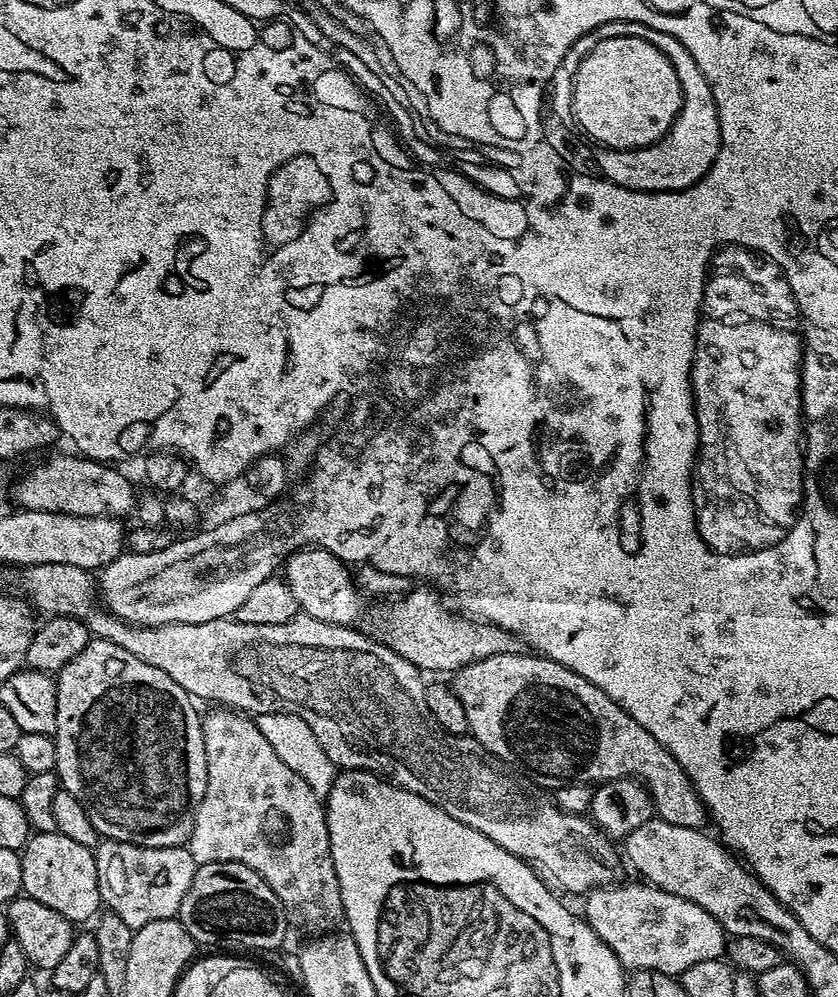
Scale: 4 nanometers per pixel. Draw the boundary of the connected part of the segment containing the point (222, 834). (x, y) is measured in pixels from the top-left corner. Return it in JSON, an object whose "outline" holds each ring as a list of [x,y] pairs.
{"outline":[[[236,710],[216,711],[220,712],[212,712],[209,716],[205,715],[202,720],[204,726],[204,741],[206,742],[208,781],[206,782],[206,794],[202,798],[202,802],[196,811],[194,826],[192,827],[192,836],[188,839],[186,845],[194,858],[194,862],[197,866],[209,864],[210,862],[242,862],[246,866],[250,866],[250,870],[257,872],[258,875],[268,883],[270,890],[274,890],[274,894],[278,894],[282,906],[291,913],[293,917],[301,916],[301,926],[304,927],[306,931],[312,932],[308,934],[335,933],[337,929],[339,929],[336,927],[338,927],[339,924],[341,927],[342,921],[344,920],[344,907],[342,906],[342,894],[338,886],[338,874],[334,870],[334,862],[330,854],[328,817],[321,797],[316,796],[314,790],[310,790],[308,783],[300,778],[298,774],[294,774],[294,770],[290,770],[290,766],[286,766],[286,762],[282,762],[282,758],[278,758],[278,754],[274,754],[274,746],[270,746],[270,742],[266,742],[262,730],[258,730],[255,719],[247,718]]]}

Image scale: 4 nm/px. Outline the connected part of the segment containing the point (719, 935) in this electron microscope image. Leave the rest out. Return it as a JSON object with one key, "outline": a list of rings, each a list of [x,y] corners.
{"outline":[[[636,882],[640,884],[624,884],[621,888],[617,886],[609,886],[607,888],[594,888],[587,893],[582,909],[582,915],[588,921],[588,925],[594,930],[594,934],[598,934],[598,938],[602,938],[602,942],[606,942],[606,946],[610,946],[610,950],[614,950],[614,954],[618,958],[618,962],[625,970],[650,970],[651,972],[661,972],[667,976],[680,977],[687,968],[694,966],[694,962],[706,962],[707,960],[718,960],[725,955],[726,952],[726,933],[724,927],[710,914],[706,914],[706,910],[702,910],[702,906],[698,906],[694,902],[690,902],[686,898],[678,898],[674,894],[670,894],[661,888],[653,888],[647,882]]]}

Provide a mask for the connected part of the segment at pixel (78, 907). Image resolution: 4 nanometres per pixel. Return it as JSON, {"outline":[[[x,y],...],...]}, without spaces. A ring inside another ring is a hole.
{"outline":[[[58,831],[36,832],[29,835],[24,843],[20,865],[23,895],[34,898],[34,902],[42,902],[42,906],[50,906],[50,910],[58,910],[58,914],[71,920],[73,925],[80,926],[83,920],[91,921],[101,911],[98,868],[93,849],[81,846]]]}

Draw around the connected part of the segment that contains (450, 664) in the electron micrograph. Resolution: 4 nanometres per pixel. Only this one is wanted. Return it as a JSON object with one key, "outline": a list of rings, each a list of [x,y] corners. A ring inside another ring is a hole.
{"outline":[[[307,547],[293,552],[282,568],[282,576],[286,584],[290,586],[294,594],[297,607],[307,616],[318,619],[320,622],[329,622],[330,625],[342,625],[344,627],[360,627],[372,637],[373,640],[384,644],[388,649],[394,650],[402,658],[406,658],[415,668],[421,672],[448,672],[454,674],[458,669],[480,661],[482,658],[492,657],[496,653],[513,651],[513,637],[503,630],[484,630],[488,632],[474,632],[475,625],[460,619],[450,608],[442,608],[441,595],[431,587],[420,586],[407,592],[402,597],[385,603],[386,606],[378,606],[365,612],[362,598],[355,579],[348,572],[349,567],[343,560],[332,555],[330,551],[320,547]]]}

